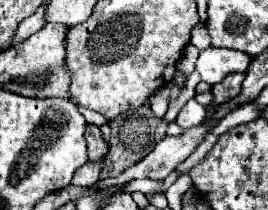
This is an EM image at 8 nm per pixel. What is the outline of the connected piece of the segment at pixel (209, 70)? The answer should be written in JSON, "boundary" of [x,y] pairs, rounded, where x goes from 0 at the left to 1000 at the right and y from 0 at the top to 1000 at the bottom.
{"boundary":[[[769,229],[746,248],[731,286],[731,343],[776,400],[821,390],[858,343],[918,343],[933,305],[933,267],[888,238],[828,238],[828,229]]]}

